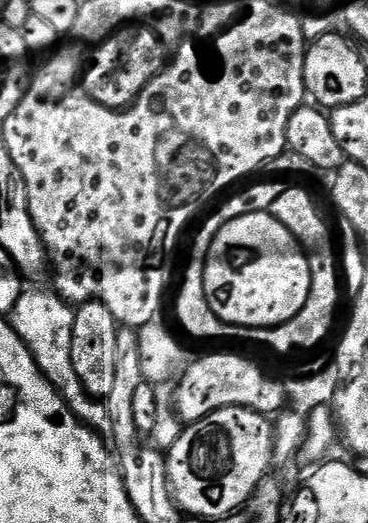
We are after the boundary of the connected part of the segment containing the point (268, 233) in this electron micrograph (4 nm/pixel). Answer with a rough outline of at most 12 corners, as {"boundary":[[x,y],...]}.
{"boundary":[[268,211],[223,225],[205,259],[215,317],[291,321],[311,293]]}

